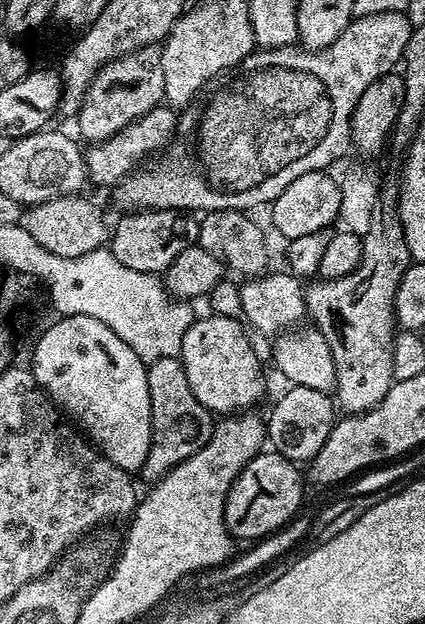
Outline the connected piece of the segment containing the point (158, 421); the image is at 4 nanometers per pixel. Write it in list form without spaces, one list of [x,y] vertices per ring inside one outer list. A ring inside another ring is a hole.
[[[179,357],[158,359],[148,365],[148,386],[152,408],[152,442],[142,476],[148,483],[155,483],[178,463],[190,459],[210,439],[214,424],[213,414],[190,391],[190,379],[186,379],[184,364]]]

